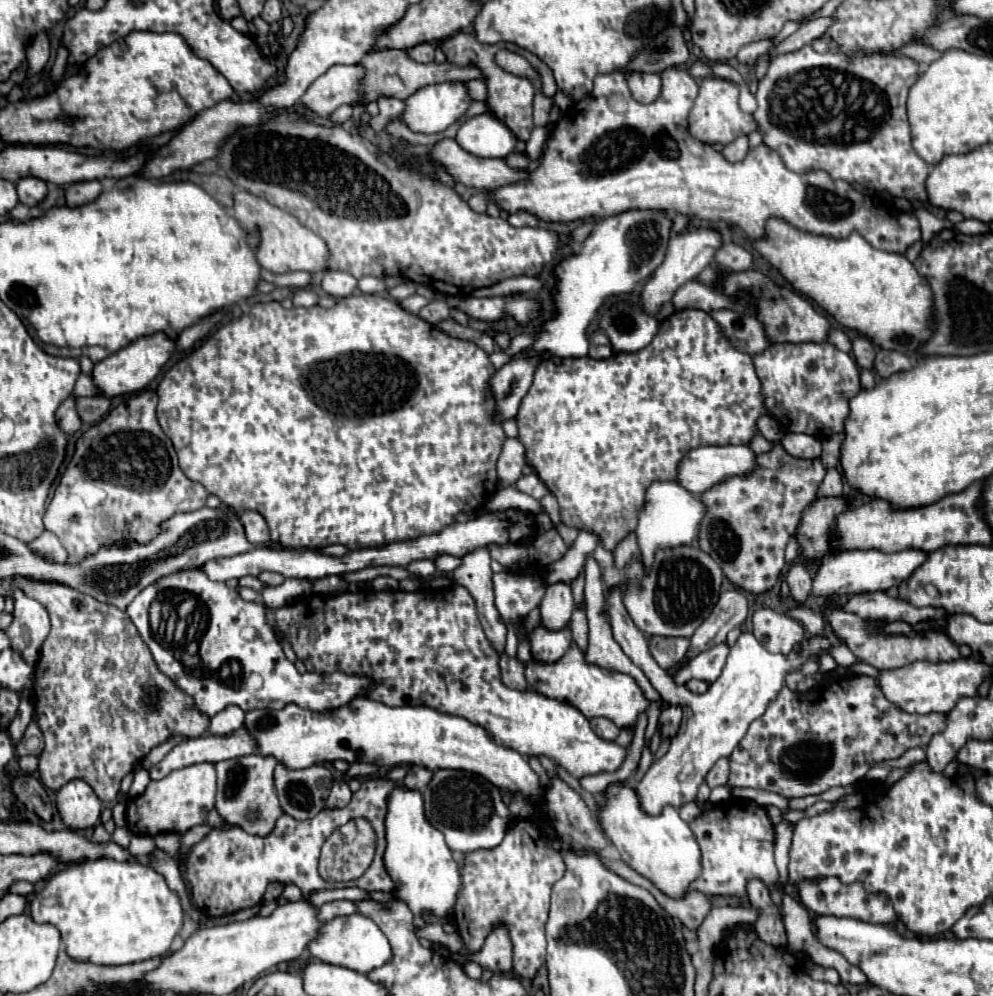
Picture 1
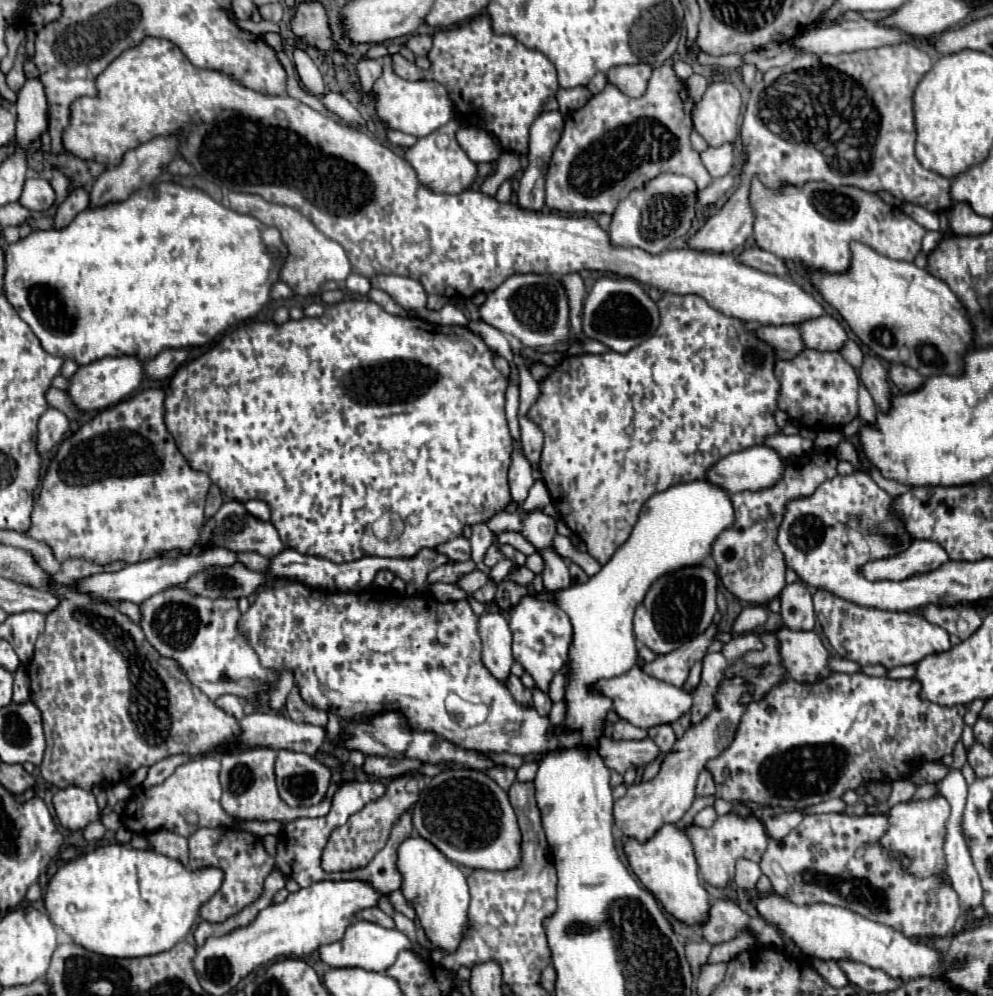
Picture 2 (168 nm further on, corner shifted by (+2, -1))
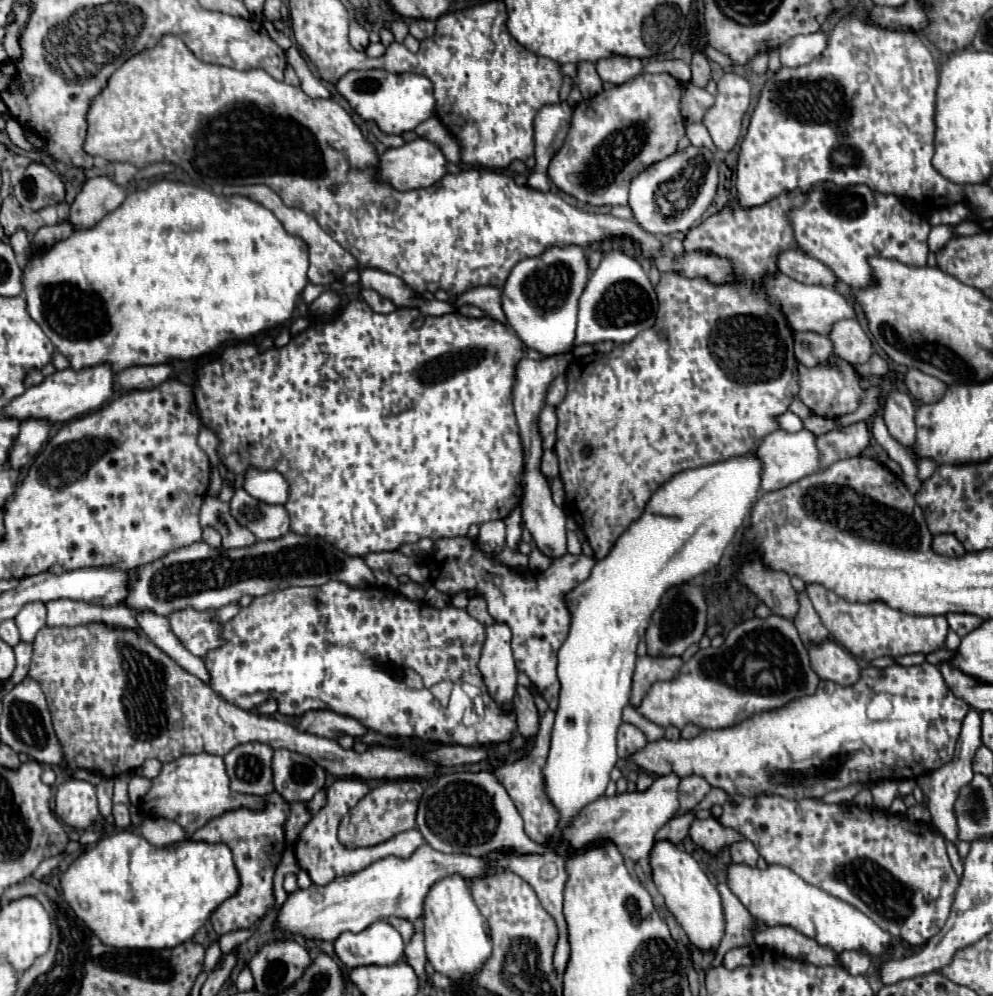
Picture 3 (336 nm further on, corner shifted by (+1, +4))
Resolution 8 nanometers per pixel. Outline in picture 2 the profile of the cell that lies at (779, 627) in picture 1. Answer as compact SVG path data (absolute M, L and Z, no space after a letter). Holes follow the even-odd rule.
M780 626L774 636L778 640L782 664L786 666L790 678L796 682L818 682L830 676L830 670L826 668L828 652L816 632Z

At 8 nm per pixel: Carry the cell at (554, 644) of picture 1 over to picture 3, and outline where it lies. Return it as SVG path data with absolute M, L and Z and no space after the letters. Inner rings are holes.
M469 537L455 539L437 539L433 543L433 553L425 557L425 565L429 567L429 581L441 593L449 597L467 591L469 597L485 597L487 611L495 621L503 621L509 625L513 639L513 655L517 661L517 669L523 671L549 707L557 709L559 699L559 679L557 679L557 651L567 639L571 617L563 597L573 589L573 583L581 583L591 575L595 565L595 557L587 555L571 555L565 553L559 559L553 559L549 569L545 571L515 571L507 565L501 565L487 555L477 541Z

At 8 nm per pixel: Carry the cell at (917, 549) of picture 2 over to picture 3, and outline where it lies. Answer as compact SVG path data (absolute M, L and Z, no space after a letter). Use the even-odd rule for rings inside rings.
M945 533L945 535L935 535L933 537L933 549L935 553L947 555L947 557L963 557L967 551L963 549L963 545L957 541L955 535Z

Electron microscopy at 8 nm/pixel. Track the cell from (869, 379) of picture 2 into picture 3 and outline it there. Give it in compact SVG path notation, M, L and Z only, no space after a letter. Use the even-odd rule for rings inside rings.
M883 377L883 389L887 393L885 407L883 407L883 419L893 439L897 439L907 451L915 445L915 405L909 395L899 393L895 387L891 387L889 379Z

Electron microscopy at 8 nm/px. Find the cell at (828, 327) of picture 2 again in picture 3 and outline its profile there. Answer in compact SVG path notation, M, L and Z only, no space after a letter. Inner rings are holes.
M855 319L835 323L829 339L835 345L835 353L839 353L839 357L851 365L867 363L869 357L875 353L871 339Z

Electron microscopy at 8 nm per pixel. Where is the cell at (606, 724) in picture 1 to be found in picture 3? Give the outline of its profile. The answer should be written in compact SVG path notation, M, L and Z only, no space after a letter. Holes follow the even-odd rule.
M621 723L619 735L617 735L619 757L627 759L627 757L631 757L631 753L637 753L639 749L643 749L643 745L647 745L645 735L637 727L633 727L629 723Z

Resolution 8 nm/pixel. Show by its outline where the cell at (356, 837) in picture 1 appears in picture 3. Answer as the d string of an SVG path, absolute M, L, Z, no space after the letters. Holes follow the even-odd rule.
M399 779L399 781L387 781L381 783L379 787L371 789L353 809L347 811L339 825L339 841L349 847L371 847L379 845L397 833L403 833L407 829L415 829L415 815L417 815L417 805L421 799L421 785L419 781L411 779Z

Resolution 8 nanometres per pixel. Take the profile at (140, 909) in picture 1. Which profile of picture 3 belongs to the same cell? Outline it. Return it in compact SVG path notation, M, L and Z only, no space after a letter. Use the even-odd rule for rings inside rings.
M117 831L103 837L93 849L81 853L61 877L65 901L89 929L111 947L173 949L191 939L209 921L211 913L239 889L239 873L225 843L185 839L175 845L155 847L143 835Z

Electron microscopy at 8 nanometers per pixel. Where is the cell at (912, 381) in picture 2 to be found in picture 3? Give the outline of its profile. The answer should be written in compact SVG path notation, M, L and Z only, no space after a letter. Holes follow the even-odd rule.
M909 369L905 375L905 385L911 391L911 395L923 403L935 403L943 397L947 391L947 383L939 381L937 377L931 377L919 369Z

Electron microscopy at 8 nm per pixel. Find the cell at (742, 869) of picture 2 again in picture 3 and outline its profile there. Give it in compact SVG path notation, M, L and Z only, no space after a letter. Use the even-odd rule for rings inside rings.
M737 841L735 845L729 847L729 851L731 851L731 859L735 863L747 863L747 865L755 867L755 863L759 859L759 853L751 841Z

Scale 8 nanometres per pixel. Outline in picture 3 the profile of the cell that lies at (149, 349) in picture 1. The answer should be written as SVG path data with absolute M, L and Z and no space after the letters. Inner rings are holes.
M99 365L83 371L73 371L73 369L55 371L53 375L45 377L39 385L27 387L23 395L15 397L15 401L9 401L3 407L3 415L15 417L17 421L41 419L47 423L65 423L103 407L113 393L113 379L115 373L109 369L109 365Z

